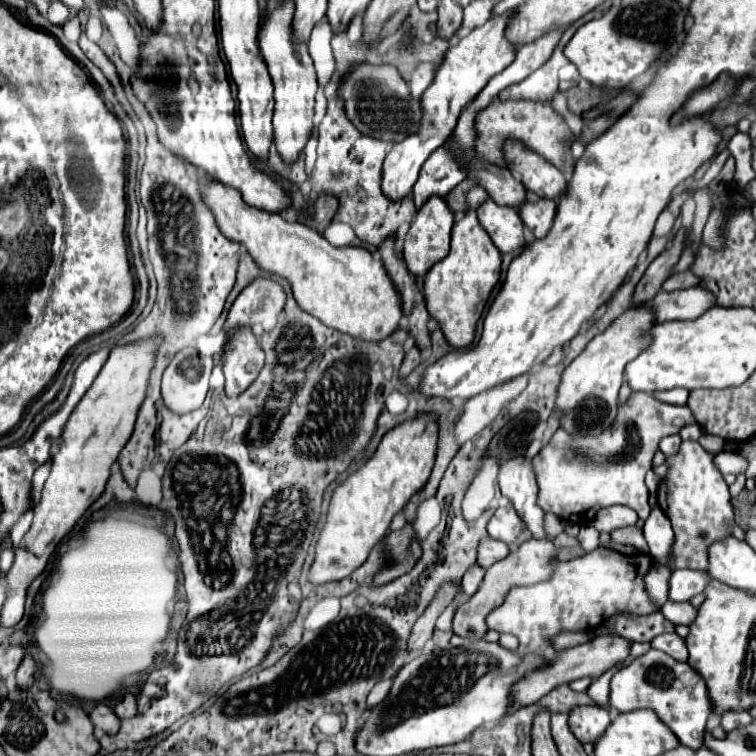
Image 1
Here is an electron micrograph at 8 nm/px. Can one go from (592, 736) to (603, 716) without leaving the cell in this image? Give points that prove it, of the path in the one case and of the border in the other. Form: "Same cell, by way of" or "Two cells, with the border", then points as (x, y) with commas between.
Same cell, by way of (600, 726)

